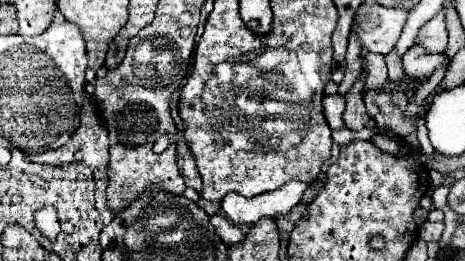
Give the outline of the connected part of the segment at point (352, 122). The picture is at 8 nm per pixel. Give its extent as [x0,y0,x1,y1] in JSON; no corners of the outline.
[343,70,371,130]

